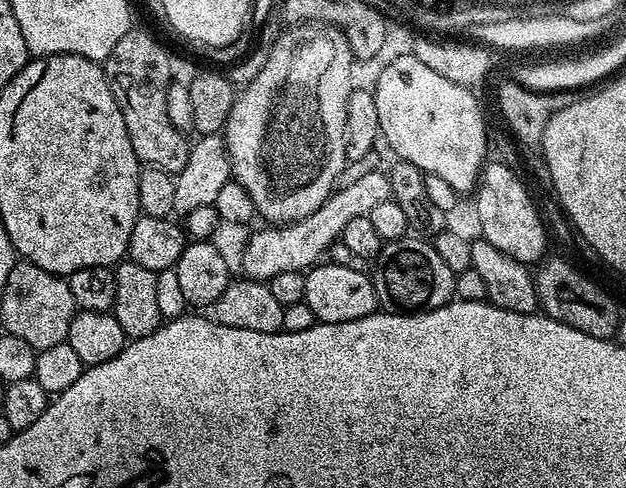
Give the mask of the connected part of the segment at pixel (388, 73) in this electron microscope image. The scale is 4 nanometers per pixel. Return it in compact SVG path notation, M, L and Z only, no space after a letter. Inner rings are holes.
M403 51L400 57L395 57L379 73L379 78L373 84L375 102L377 103L377 119L382 140L387 141L394 156L400 161L413 163L424 174L432 173L440 179L445 179L453 191L467 195L479 183L479 175L488 160L489 130L483 122L483 109L474 97L471 89L461 87L457 83L449 83L445 75L437 75L437 71L425 67L421 59L417 59L409 51Z

